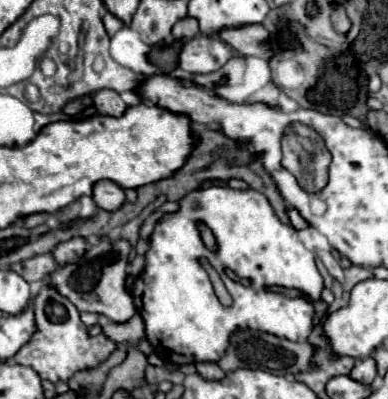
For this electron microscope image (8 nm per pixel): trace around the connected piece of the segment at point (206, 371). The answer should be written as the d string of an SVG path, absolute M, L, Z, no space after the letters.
M199 363L197 371L203 379L223 379L225 373L219 369L217 363Z

